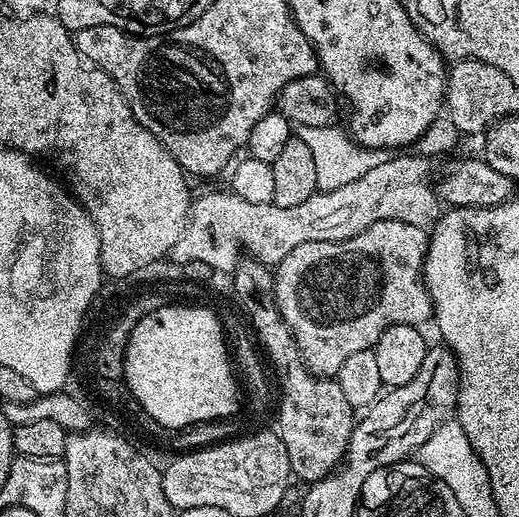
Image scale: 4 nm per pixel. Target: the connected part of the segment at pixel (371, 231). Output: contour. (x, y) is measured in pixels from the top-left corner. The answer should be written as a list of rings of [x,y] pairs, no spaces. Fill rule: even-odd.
[[[384,220],[368,227],[364,232],[352,236],[343,242],[313,242],[312,244],[300,244],[300,248],[292,248],[288,256],[279,262],[273,271],[274,288],[272,301],[278,307],[278,314],[289,325],[293,335],[294,343],[298,345],[298,353],[303,362],[309,368],[310,373],[318,375],[319,378],[334,378],[340,372],[344,360],[352,356],[352,352],[364,352],[373,350],[375,344],[384,336],[388,328],[396,324],[408,324],[409,326],[421,327],[422,322],[429,323],[432,318],[432,307],[430,305],[430,292],[424,281],[424,263],[426,260],[426,248],[428,245],[428,234],[423,227],[413,226],[400,220]]]

